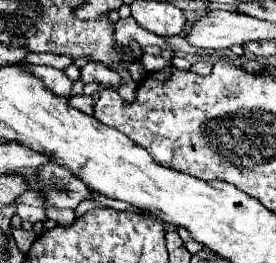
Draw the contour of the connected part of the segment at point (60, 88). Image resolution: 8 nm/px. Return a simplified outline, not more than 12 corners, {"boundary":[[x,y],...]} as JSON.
{"boundary":[[17,63],[49,91],[71,97],[73,81],[59,69]]}

